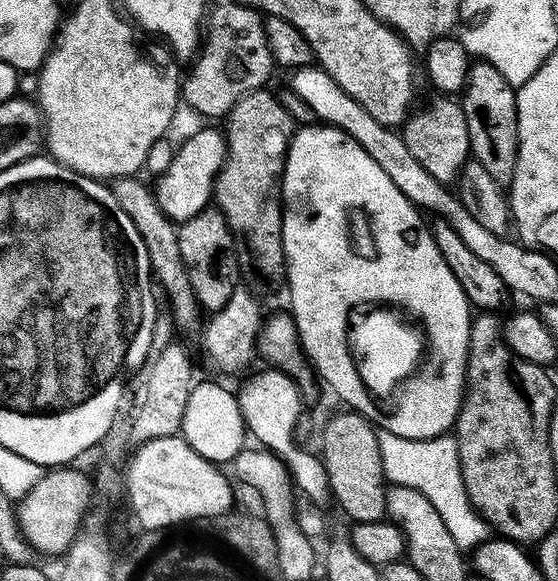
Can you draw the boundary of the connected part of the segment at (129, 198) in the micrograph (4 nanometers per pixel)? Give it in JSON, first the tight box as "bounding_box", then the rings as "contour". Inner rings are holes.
{"bounding_box":[110,176,202,333],"contour":[[[122,176],[111,181],[110,187],[114,198],[118,198],[118,206],[122,206],[122,210],[126,210],[126,218],[130,218],[130,222],[134,222],[138,234],[144,239],[146,254],[150,258],[155,283],[159,287],[161,284],[168,291],[169,305],[167,304],[167,307],[171,311],[172,320],[181,333],[190,331],[196,323],[198,323],[197,325],[201,323],[202,309],[196,301],[190,278],[186,274],[186,266],[182,262],[182,253],[178,250],[177,225],[158,206],[155,191],[149,185],[147,188],[140,181],[140,178]]]}

